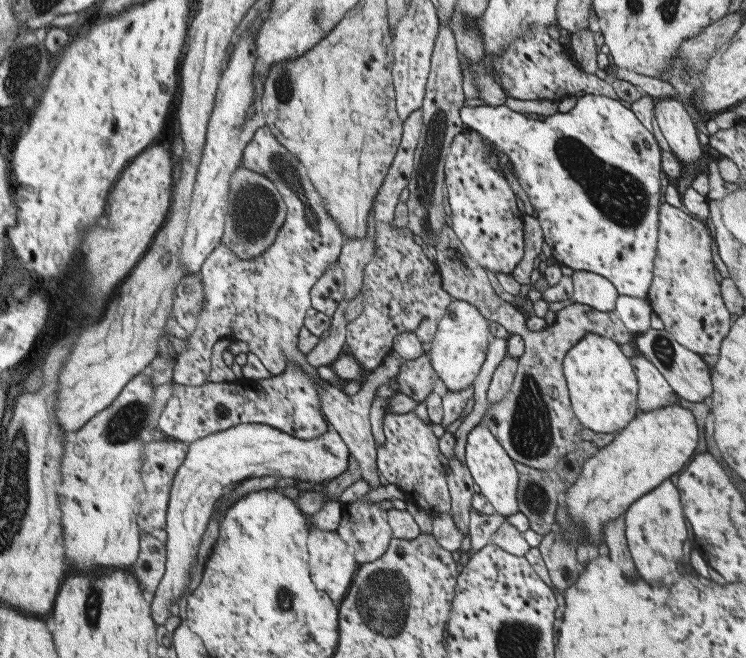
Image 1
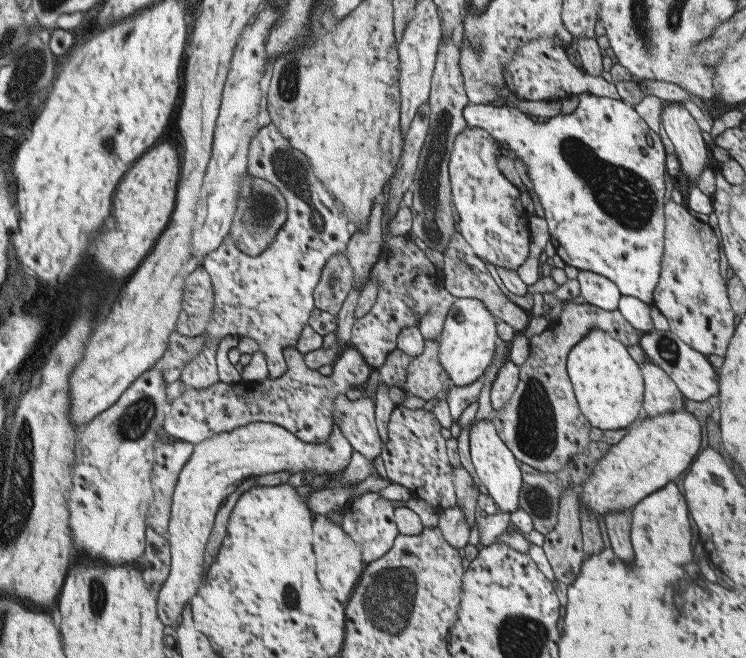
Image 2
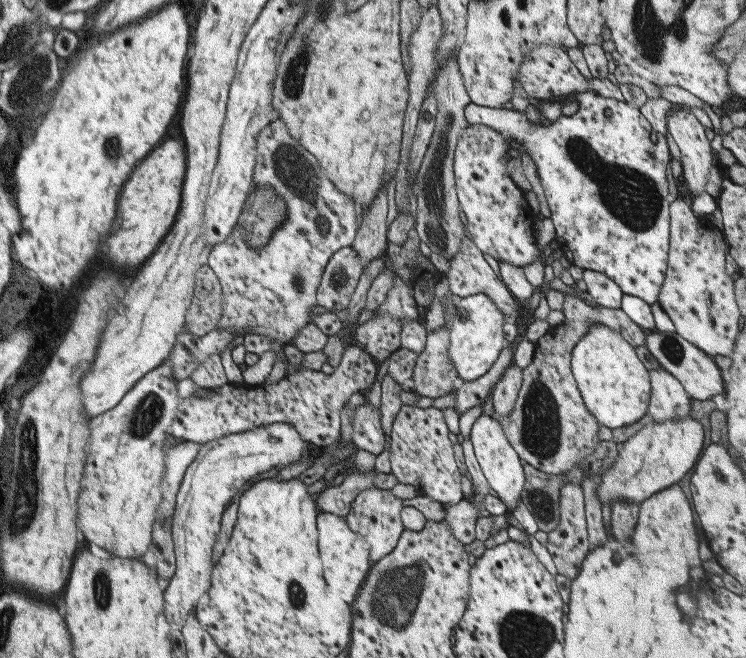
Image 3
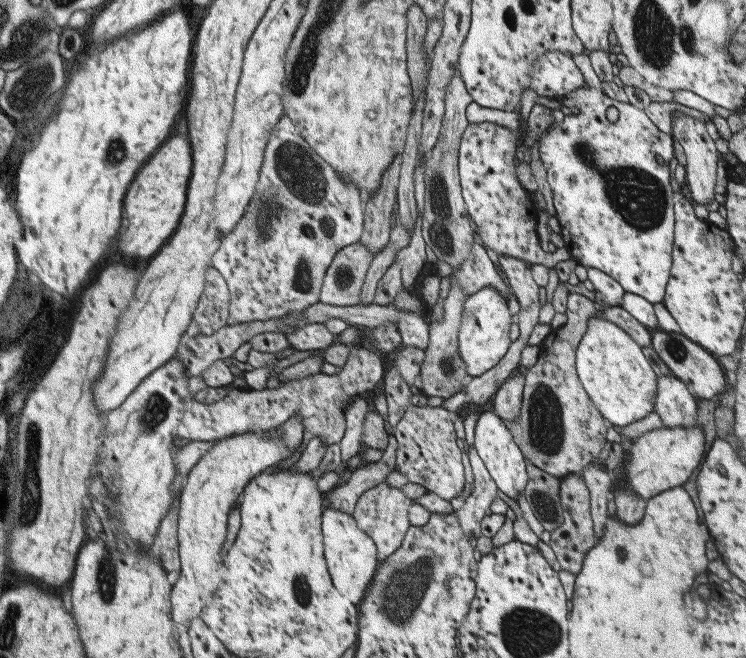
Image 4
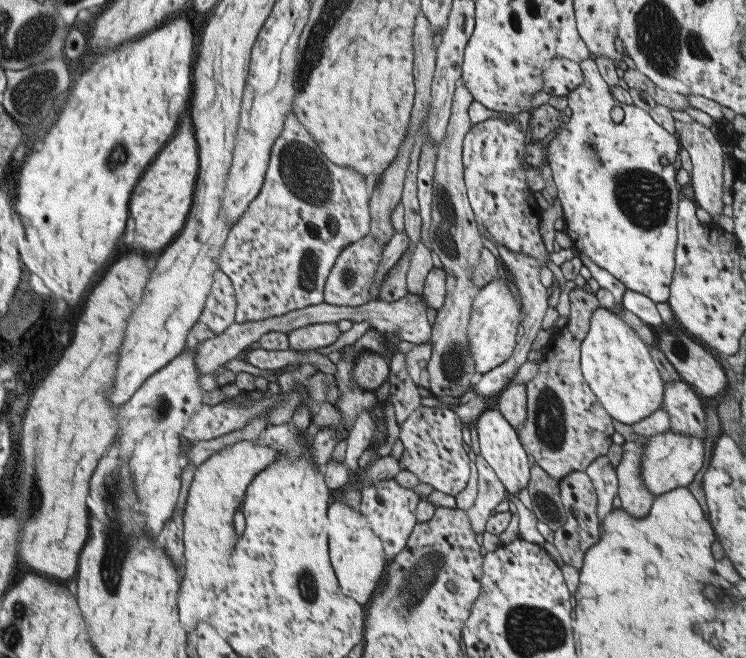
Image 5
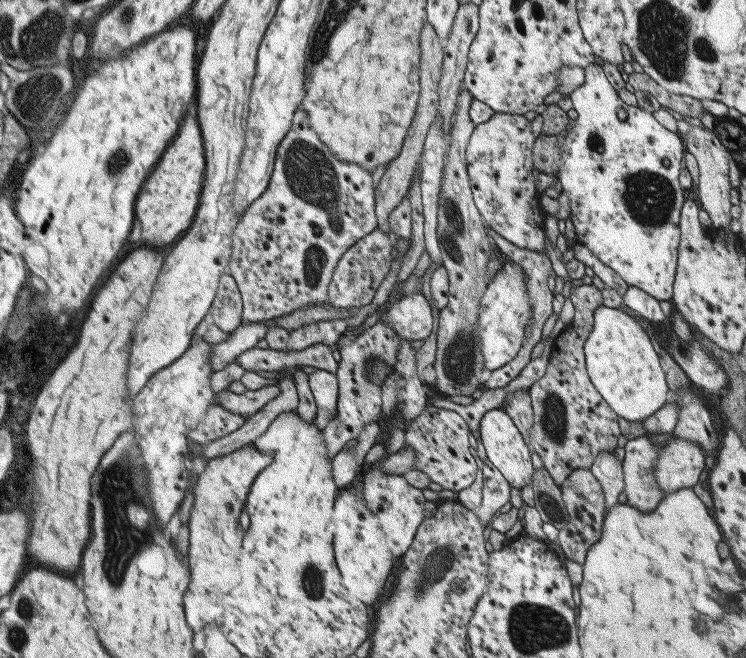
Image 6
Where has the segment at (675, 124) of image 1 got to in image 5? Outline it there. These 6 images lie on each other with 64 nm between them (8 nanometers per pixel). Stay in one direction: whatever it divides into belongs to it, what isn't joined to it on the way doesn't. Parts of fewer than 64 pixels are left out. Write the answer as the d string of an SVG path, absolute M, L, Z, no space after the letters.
M687 122L683 124L675 136L679 138L679 146L683 146L689 154L689 160L691 160L691 190L693 190L693 200L697 204L697 208L703 208L707 210L711 216L717 216L721 214L721 168L723 168L723 158L727 158L727 154L721 152L719 144L713 134L709 132L709 128L697 124L697 122Z

